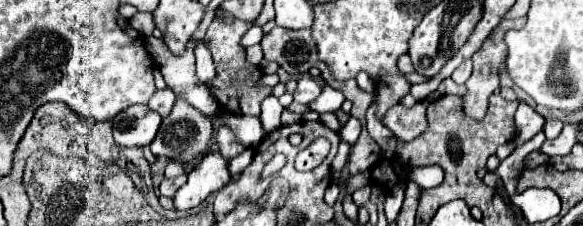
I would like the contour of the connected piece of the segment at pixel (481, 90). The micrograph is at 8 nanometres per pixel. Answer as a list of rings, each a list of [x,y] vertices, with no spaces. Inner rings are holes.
[[[525,18],[517,20],[501,20],[499,26],[489,34],[489,38],[483,42],[483,46],[473,54],[473,74],[465,82],[467,94],[461,96],[463,100],[463,112],[465,116],[471,116],[473,120],[483,120],[487,114],[487,100],[489,96],[499,88],[499,62],[505,60],[505,44],[503,34],[509,28],[523,28]]]

